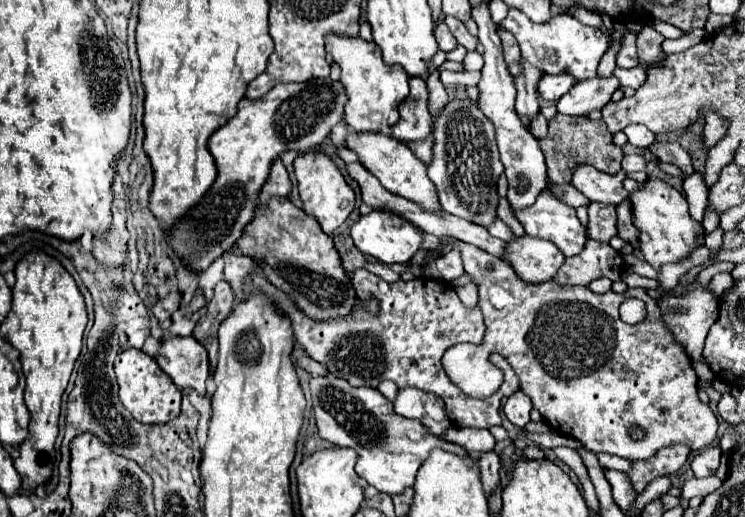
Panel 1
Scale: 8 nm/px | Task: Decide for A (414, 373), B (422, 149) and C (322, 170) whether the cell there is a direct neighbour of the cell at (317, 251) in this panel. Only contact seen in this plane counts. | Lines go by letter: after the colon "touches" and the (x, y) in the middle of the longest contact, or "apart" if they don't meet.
A: touches (303, 312)
B: apart
C: touches (316, 220)

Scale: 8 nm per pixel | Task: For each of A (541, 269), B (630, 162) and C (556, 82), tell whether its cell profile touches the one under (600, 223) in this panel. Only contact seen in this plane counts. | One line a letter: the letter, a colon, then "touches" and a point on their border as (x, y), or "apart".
A: apart
B: apart
C: apart

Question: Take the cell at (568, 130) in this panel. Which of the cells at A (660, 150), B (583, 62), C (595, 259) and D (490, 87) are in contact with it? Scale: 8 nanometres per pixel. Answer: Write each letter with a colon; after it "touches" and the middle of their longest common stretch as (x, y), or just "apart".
A: apart
B: apart
C: apart
D: touches (544, 159)

